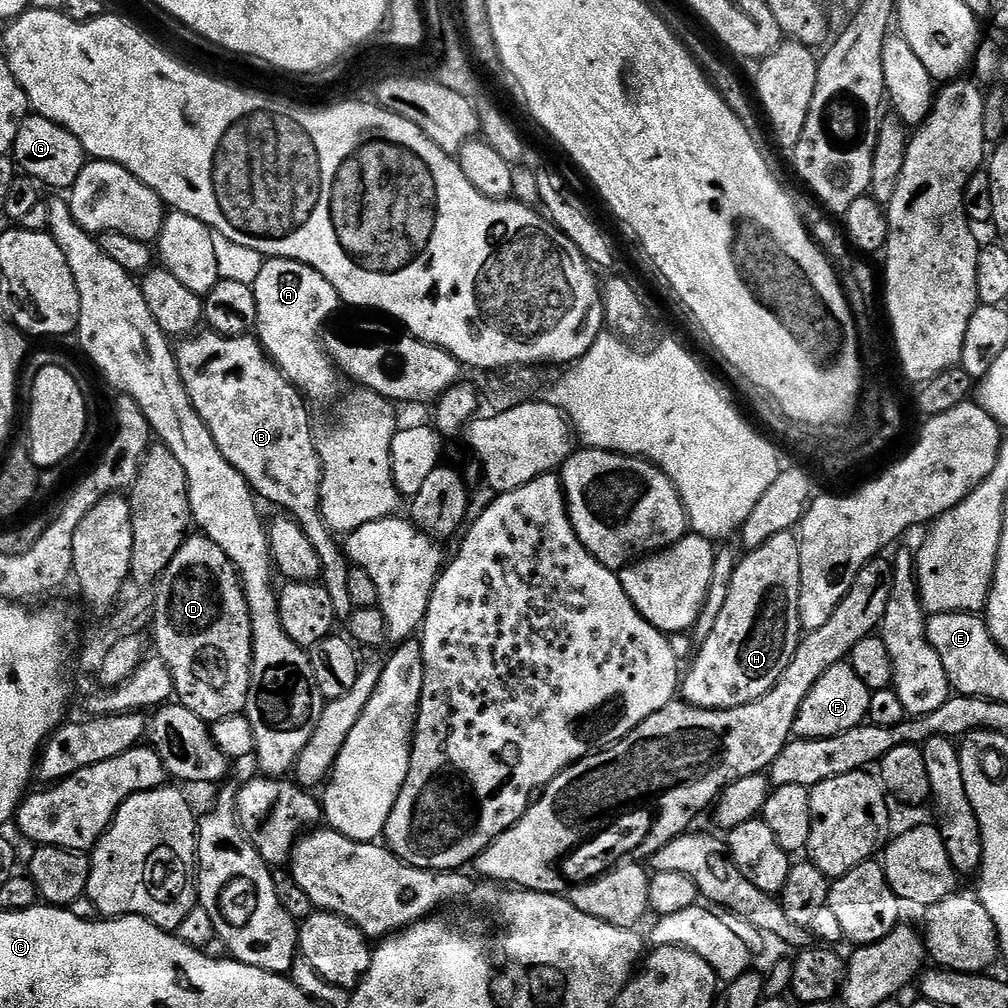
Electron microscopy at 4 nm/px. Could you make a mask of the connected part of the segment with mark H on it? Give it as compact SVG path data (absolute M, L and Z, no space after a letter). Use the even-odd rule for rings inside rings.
M783 532L739 561L714 630L699 645L700 653L683 677L683 703L710 710L752 704L782 678L801 639L800 541L792 532Z

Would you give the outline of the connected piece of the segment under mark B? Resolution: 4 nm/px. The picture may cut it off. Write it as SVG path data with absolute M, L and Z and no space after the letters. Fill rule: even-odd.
M204 330L181 339L175 345L174 351L178 374L186 386L186 394L190 394L194 410L198 410L198 418L202 418L210 434L214 434L214 442L218 442L222 458L226 458L226 462L230 462L230 466L234 466L234 470L238 470L238 474L246 478L246 482L261 501L269 500L270 503L285 508L283 511L300 524L302 531L314 546L315 553L321 559L319 579L330 594L330 602L334 602L337 621L349 621L354 611L350 602L350 561L341 541L340 544L336 541L339 539L322 518L322 466L318 436L315 431L312 433L312 416L307 408L309 405L300 389L284 377L282 369L268 357L259 339L252 334L223 336L211 330Z

